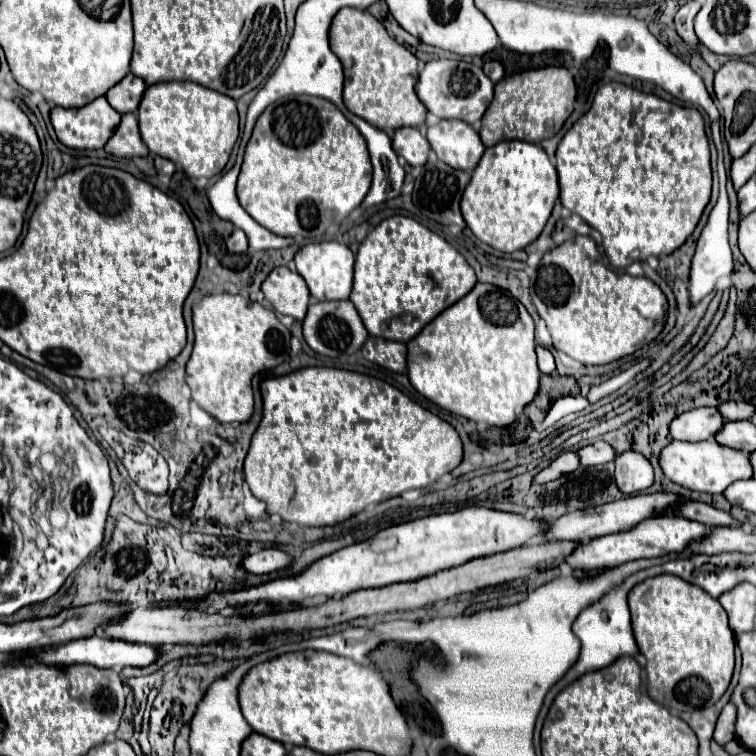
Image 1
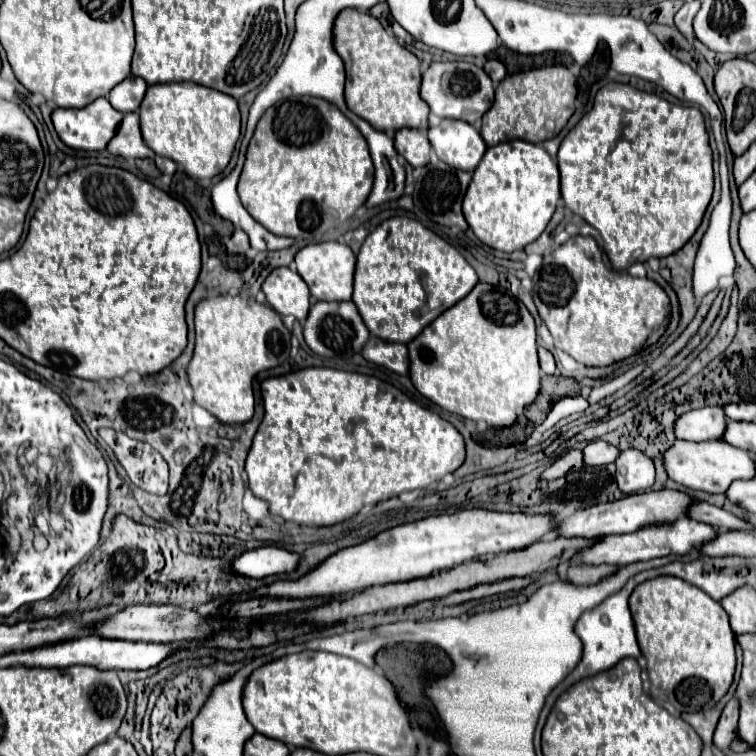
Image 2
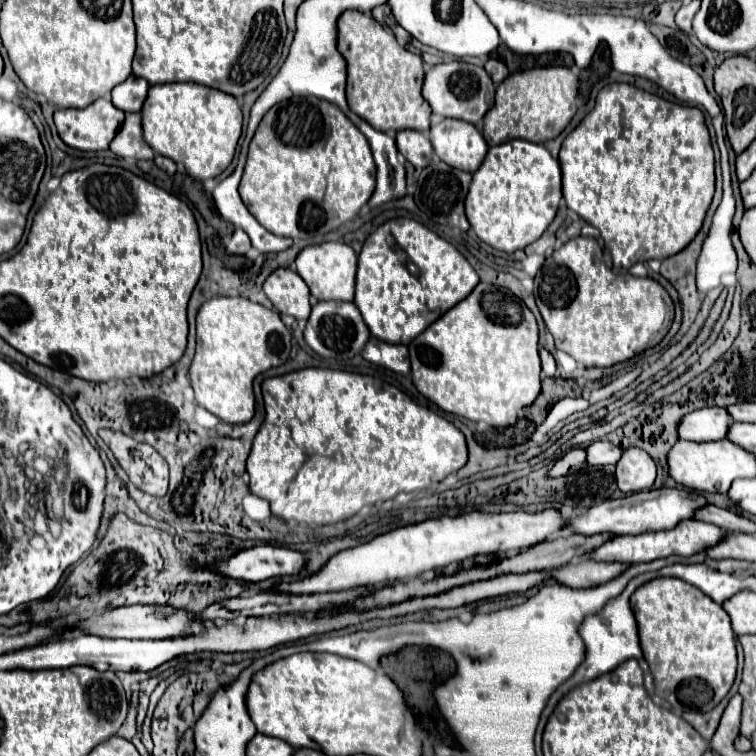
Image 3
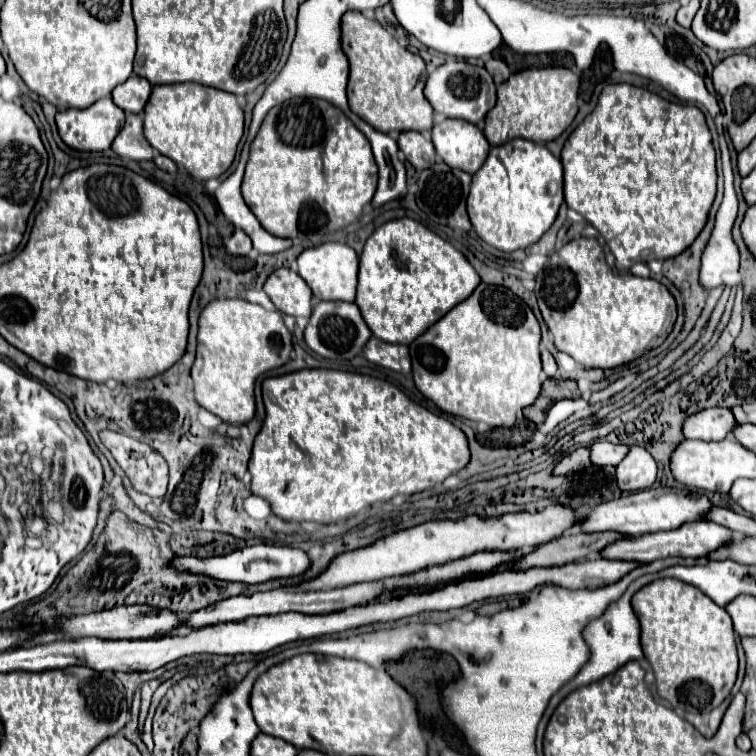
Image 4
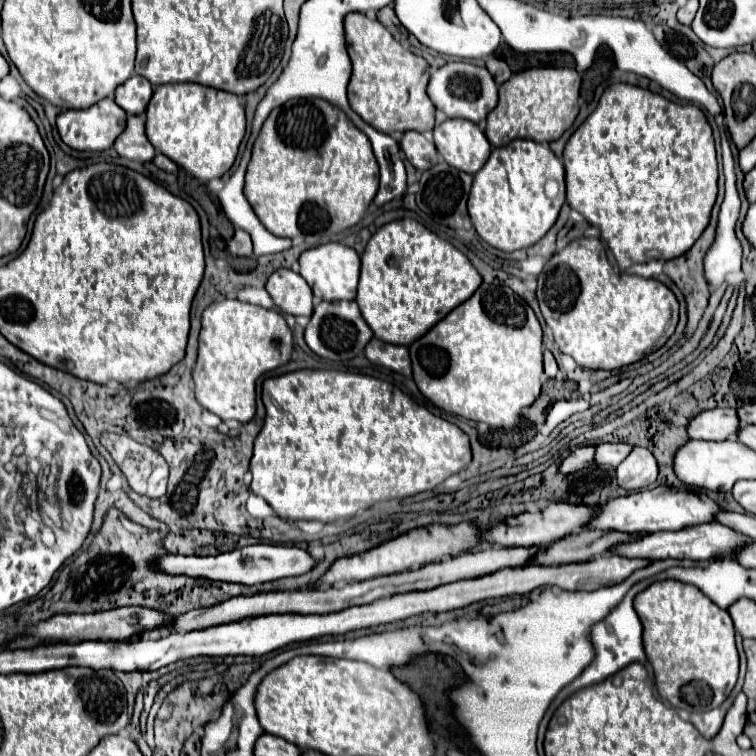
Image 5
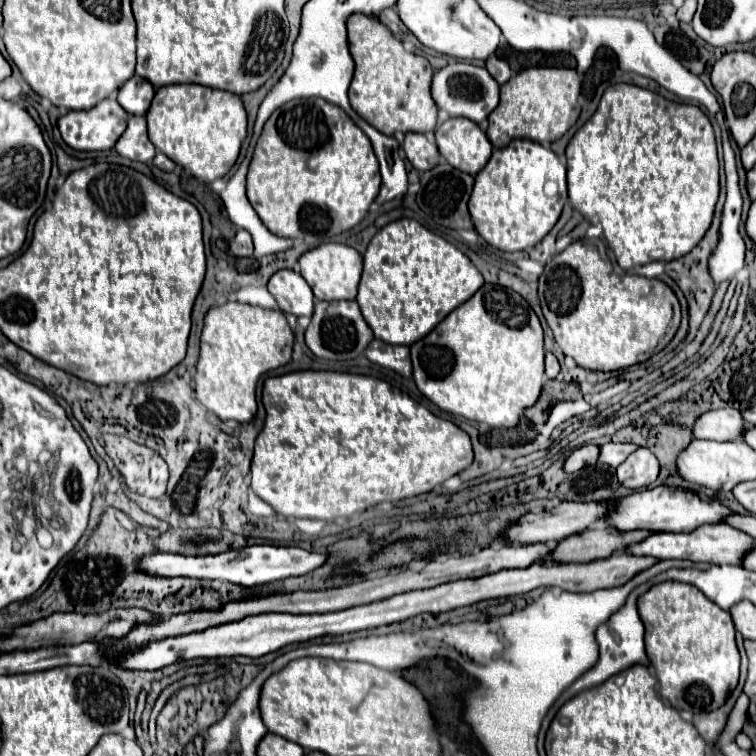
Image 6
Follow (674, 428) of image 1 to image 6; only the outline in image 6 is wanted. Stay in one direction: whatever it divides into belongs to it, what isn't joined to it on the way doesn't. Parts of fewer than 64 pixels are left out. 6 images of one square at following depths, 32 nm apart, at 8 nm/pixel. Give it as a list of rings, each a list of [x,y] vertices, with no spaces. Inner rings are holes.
[[[722,408],[722,410],[710,410],[704,412],[692,428],[694,438],[702,440],[716,440],[716,442],[728,442],[742,436],[742,420],[740,410],[736,408]]]

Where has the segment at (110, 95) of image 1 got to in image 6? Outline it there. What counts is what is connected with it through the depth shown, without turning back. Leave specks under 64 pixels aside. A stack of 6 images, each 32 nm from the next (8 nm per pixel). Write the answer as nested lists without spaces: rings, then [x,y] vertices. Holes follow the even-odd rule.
[[[132,76],[118,90],[118,104],[128,114],[146,114],[152,96],[154,96],[154,86],[148,80],[144,80],[142,76]]]

